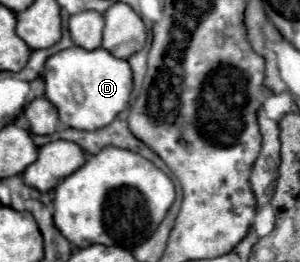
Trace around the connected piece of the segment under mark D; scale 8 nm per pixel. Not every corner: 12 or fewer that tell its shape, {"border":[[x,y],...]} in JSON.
{"border":[[104,48],[46,60],[44,96],[70,128],[100,130],[128,106],[128,60]]}

